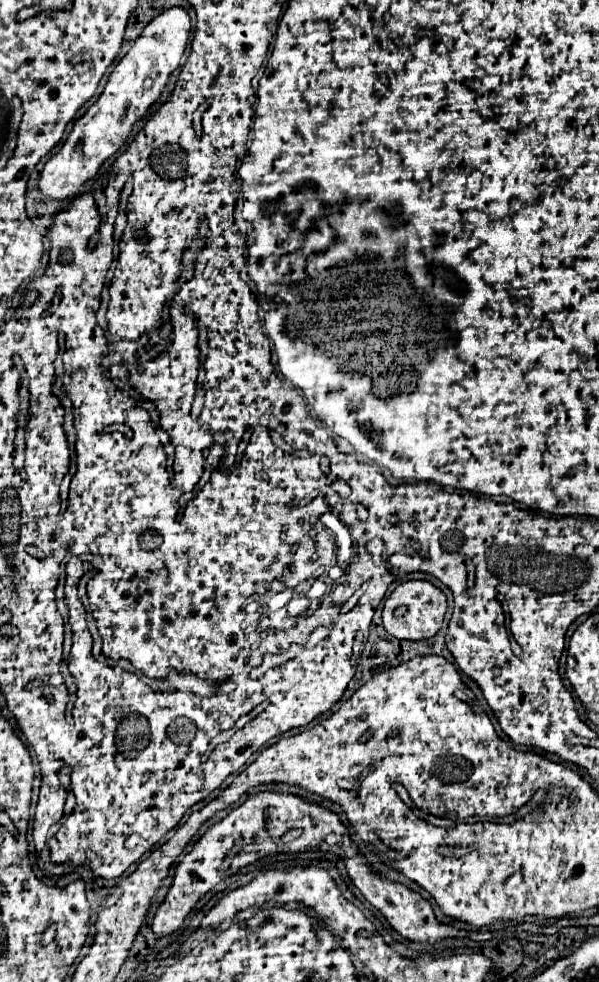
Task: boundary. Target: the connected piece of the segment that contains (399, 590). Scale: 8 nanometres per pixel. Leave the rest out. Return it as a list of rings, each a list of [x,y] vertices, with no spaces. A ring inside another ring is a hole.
[[[404,581],[388,595],[382,611],[382,623],[384,629],[396,639],[430,639],[438,633],[446,615],[446,607],[448,603],[444,593],[430,581]]]

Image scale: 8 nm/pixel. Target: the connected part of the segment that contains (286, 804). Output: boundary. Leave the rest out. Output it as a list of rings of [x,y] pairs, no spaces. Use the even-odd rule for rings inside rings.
[[[260,791],[246,799],[240,807],[232,809],[222,821],[214,823],[190,849],[188,855],[184,855],[184,861],[176,867],[174,881],[164,897],[164,901],[158,905],[154,919],[152,919],[152,931],[154,935],[168,935],[182,927],[184,917],[192,911],[196,901],[208,893],[218,881],[224,877],[236,873],[248,863],[254,863],[266,855],[272,855],[274,851],[304,851],[308,845],[322,845],[326,837],[332,835],[336,841],[344,841],[348,835],[346,825],[340,821],[340,817],[312,801],[306,801],[300,795],[294,793],[282,793],[282,791]],[[242,843],[242,849],[238,853],[230,853],[230,849]]]

